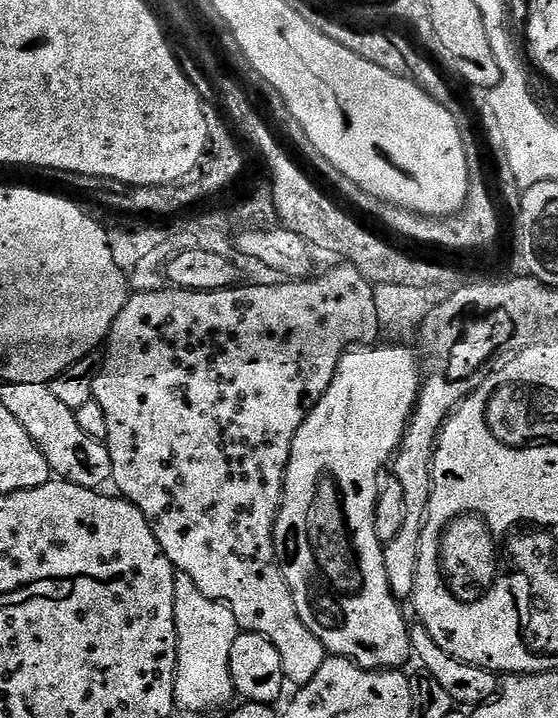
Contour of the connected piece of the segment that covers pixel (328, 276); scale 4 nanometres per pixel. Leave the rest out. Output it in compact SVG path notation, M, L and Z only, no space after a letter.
M344 262L341 268L332 268L321 276L315 276L280 282L284 284L252 284L249 288L229 286L217 288L214 292L161 290L129 295L124 309L118 314L118 318L108 331L106 347L103 349L104 360L102 356L96 381L92 384L92 399L95 407L99 415L106 418L106 443L112 463L111 483L116 484L117 488L115 491L144 515L158 546L164 551L164 557L171 562L177 573L191 578L194 586L198 586L198 590L202 590L206 598L210 598L216 604L226 605L243 631L256 632L274 645L282 658L285 681L289 685L296 684L295 686L308 685L314 678L314 674L322 670L326 649L317 636L310 634L302 618L298 618L298 606L294 606L292 591L286 578L280 573L280 564L276 560L272 531L284 497L286 466L292 443L302 422L313 406L326 394L338 370L340 359L353 346L361 342L375 341L376 331L381 331L382 328L378 310L374 306L373 281L369 280L359 268Z

